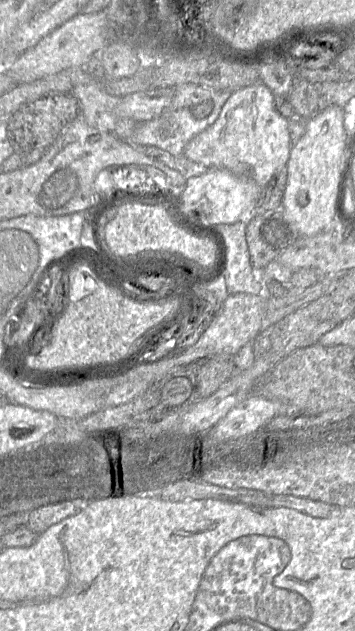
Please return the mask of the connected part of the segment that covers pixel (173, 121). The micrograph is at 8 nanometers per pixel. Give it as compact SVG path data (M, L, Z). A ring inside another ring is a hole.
M212 92L211 100L213 103L213 109L210 115L206 118L195 119L188 107L183 107L177 110L169 110L168 108L168 110L163 111L160 116L153 118L150 121L139 122L131 137L123 141L129 142L136 147L155 146L169 152L176 159L176 170L179 170L182 174L184 174L186 179L188 176L201 175L206 172L208 168L201 164L187 160L184 156L184 148L192 138L204 131L216 121L223 105L232 93L233 92Z

